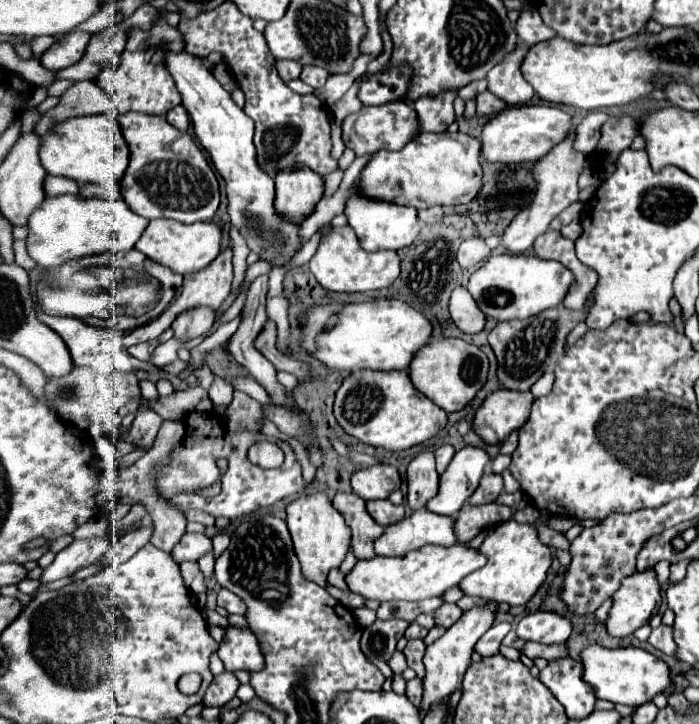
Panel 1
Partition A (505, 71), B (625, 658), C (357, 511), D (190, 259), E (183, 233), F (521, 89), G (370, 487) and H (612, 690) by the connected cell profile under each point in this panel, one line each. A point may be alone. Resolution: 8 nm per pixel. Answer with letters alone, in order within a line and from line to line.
A F
B H
C
D E
G

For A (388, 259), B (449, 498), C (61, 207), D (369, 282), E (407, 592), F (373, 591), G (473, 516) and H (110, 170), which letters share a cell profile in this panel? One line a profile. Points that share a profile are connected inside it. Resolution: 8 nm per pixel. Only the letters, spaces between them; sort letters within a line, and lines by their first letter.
A D
B
C
E F
G
H

